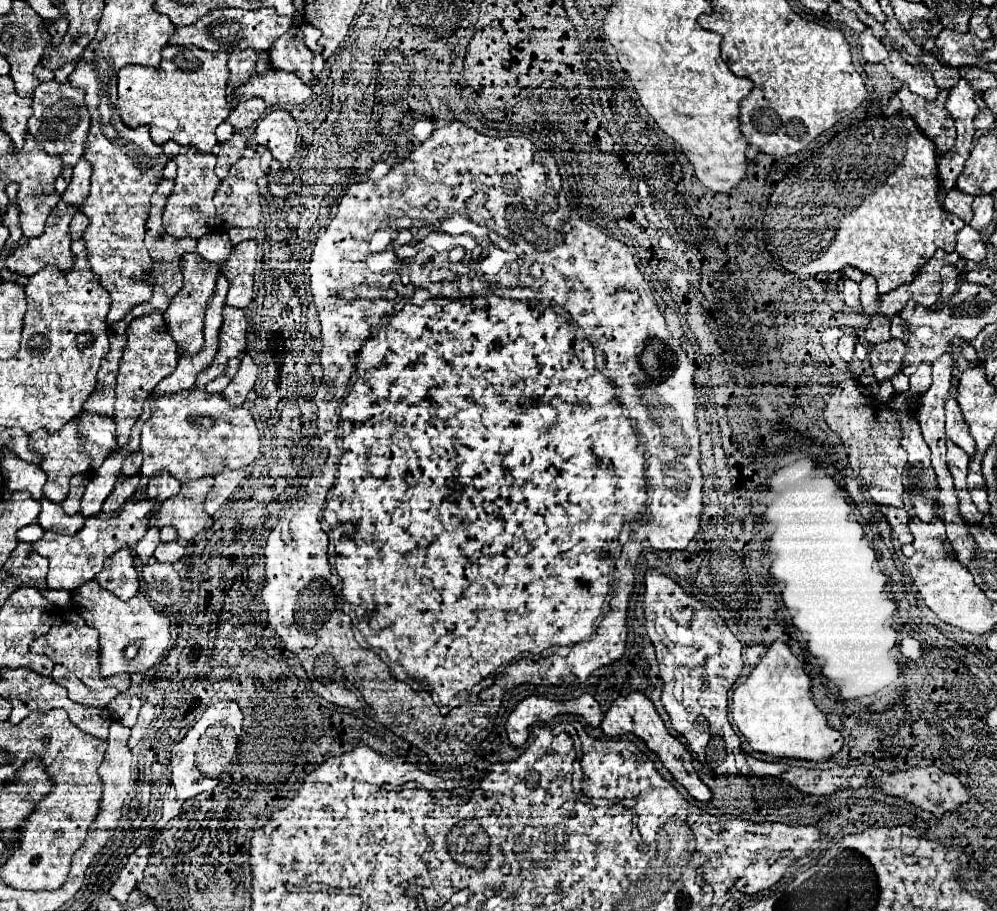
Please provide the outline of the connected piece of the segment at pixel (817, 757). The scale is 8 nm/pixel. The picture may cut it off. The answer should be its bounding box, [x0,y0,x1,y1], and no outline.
[733,639,843,761]

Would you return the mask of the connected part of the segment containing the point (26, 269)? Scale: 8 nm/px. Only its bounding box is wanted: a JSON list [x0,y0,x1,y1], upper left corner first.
[5,201,77,275]

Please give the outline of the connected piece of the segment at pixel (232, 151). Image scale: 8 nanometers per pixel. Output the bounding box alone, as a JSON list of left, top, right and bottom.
[215,133,247,179]

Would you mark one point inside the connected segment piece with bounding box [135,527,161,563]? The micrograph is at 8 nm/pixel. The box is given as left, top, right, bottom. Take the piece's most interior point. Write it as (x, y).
(145, 547)

